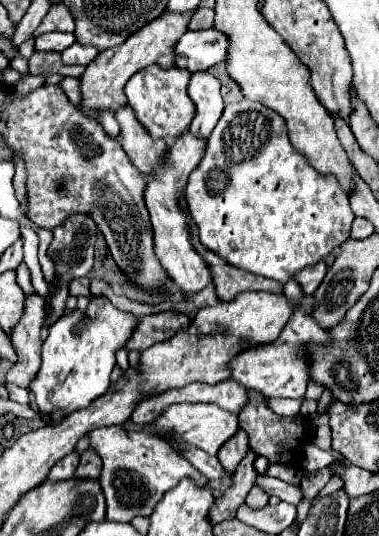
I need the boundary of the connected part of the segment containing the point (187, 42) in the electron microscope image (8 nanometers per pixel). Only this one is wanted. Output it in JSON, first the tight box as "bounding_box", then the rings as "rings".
{"bounding_box":[175,28,227,74],"rings":[[[215,28],[185,32],[175,46],[175,66],[177,68],[187,68],[191,74],[209,70],[217,62],[223,62],[225,56],[227,56],[227,36],[223,32],[217,32]]]}

